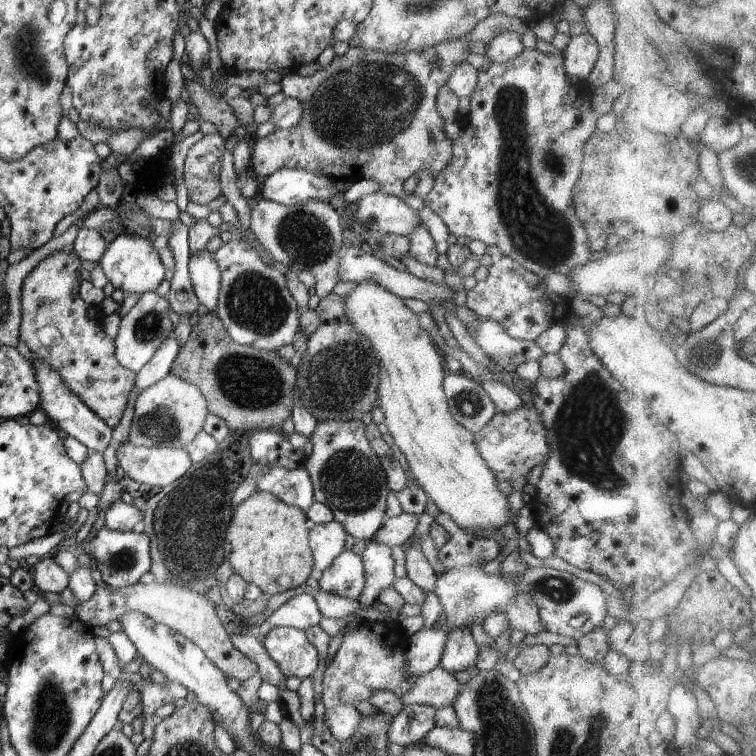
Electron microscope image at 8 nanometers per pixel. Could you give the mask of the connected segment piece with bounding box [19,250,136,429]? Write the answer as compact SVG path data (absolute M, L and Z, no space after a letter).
M56 251L28 273L21 287L19 338L34 356L47 360L71 392L114 429L123 418L136 373L118 364L113 338L103 332L97 311L78 294L81 261L74 251Z

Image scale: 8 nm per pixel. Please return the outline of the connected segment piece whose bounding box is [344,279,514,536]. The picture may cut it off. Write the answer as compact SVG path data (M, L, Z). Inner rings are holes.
M372 279L356 283L356 287L344 298L344 310L354 332L371 342L380 360L378 406L384 412L385 424L388 427L387 438L400 448L408 461L412 476L428 495L429 500L436 504L438 510L448 514L462 530L469 530L472 536L475 536L472 532L480 528L498 530L504 524L514 524L508 499L498 489L496 475L480 456L473 432L456 422L450 414L443 389L446 376L444 364L447 359L430 334L420 326L419 315L406 307L403 299Z

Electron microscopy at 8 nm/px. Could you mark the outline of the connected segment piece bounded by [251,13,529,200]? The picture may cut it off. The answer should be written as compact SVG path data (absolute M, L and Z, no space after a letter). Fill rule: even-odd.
M505 14L487 16L466 36L455 41L441 42L430 48L404 54L388 54L365 51L350 47L343 56L335 56L326 68L322 67L312 76L303 77L289 72L281 78L281 91L286 97L294 97L302 103L304 114L292 128L276 129L268 136L259 138L251 148L251 166L258 178L268 178L274 171L304 169L308 172L336 181L356 181L371 178L380 184L380 191L396 195L402 200L407 195L402 184L412 174L429 170L436 176L449 163L452 156L452 140L446 137L445 120L437 109L437 94L453 74L455 68L465 62L470 53L468 41L487 43L496 35L510 32L522 35L528 23Z

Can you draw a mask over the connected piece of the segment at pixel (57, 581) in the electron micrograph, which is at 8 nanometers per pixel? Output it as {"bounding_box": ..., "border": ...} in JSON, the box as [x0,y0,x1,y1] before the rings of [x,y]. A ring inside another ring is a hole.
{"bounding_box":[31,557,69,594],"border":[[[52,557],[41,558],[31,572],[33,584],[39,594],[60,594],[69,585],[69,576]]]}

